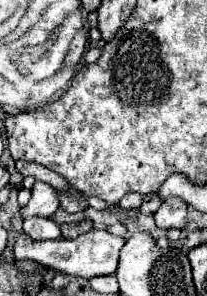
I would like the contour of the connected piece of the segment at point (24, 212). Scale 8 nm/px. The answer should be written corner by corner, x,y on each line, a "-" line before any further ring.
36,181
36,185
32,187
30,203
20,209
20,219
26,219
26,217
48,217
50,219
56,209
58,209
58,197
54,189
48,183

